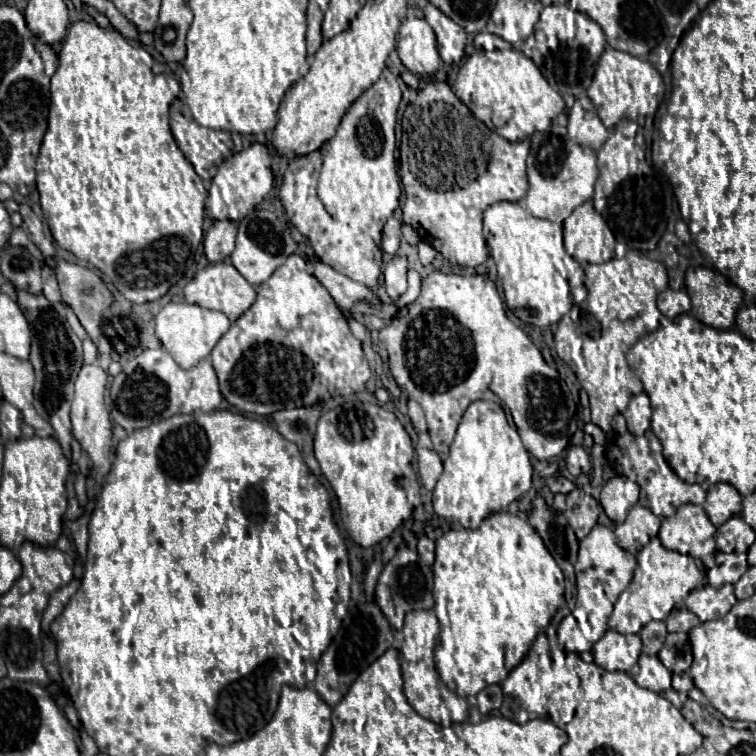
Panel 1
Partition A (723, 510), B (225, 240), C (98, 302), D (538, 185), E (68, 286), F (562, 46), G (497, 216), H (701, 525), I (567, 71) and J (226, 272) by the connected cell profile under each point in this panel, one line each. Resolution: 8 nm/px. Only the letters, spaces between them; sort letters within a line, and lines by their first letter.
A
B
C E
D
F I
G
H
J

